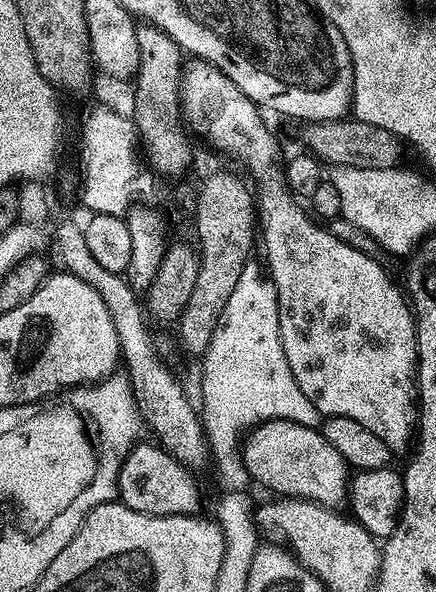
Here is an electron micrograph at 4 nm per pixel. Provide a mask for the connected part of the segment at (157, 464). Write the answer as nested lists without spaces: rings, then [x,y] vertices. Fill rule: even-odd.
[[[140,441],[129,450],[128,456],[120,470],[116,482],[119,502],[125,503],[130,509],[141,511],[147,515],[196,515],[200,507],[200,487],[191,470],[183,467],[175,457],[155,442]]]

